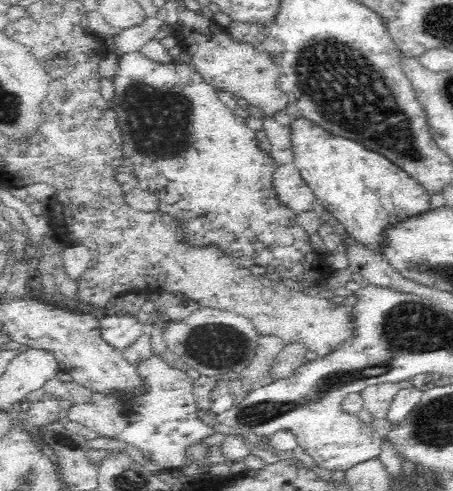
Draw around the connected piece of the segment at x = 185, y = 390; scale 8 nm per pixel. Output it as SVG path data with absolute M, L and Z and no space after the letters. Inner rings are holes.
M153 355L148 358L142 366L138 366L140 377L147 384L148 394L143 400L118 400L111 395L92 395L91 401L84 404L73 404L69 408L69 413L65 420L82 423L93 431L97 432L97 436L105 436L122 440L134 446L144 453L146 460L152 460L159 466L165 468L182 467L188 463L185 455L186 446L194 445L203 437L209 436L214 432L212 427L202 423L198 418L198 408L193 397L192 381L186 375L185 367L168 365L162 361L160 355Z

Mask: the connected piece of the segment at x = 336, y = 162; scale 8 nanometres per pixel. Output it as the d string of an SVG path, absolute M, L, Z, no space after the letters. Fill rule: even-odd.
M302 118L292 123L291 130L292 161L300 169L300 174L313 191L316 201L343 224L353 240L366 247L372 254L384 257L384 250L388 248L388 232L392 228L433 210L430 206L431 197L426 190L381 154L369 151L353 140L332 137L328 132L316 127L316 124Z

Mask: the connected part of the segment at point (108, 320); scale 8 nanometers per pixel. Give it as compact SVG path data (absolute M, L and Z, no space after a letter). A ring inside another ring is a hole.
M118 311L110 312L99 320L101 338L114 350L124 352L136 343L146 330L134 316L120 314Z

